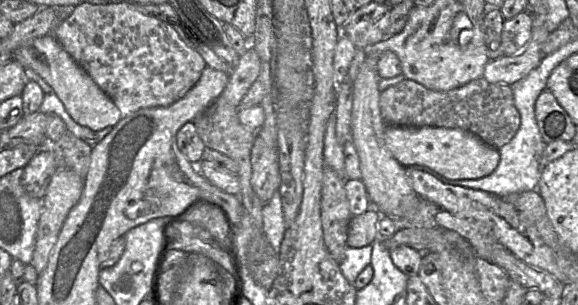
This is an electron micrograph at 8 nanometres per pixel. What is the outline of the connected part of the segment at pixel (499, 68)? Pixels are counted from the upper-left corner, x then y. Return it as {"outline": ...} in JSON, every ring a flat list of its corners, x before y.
{"outline":[[533,16,530,41,518,54,489,60,483,78,491,83,513,83,524,78,544,58,542,45,550,32,545,28,545,16]]}

